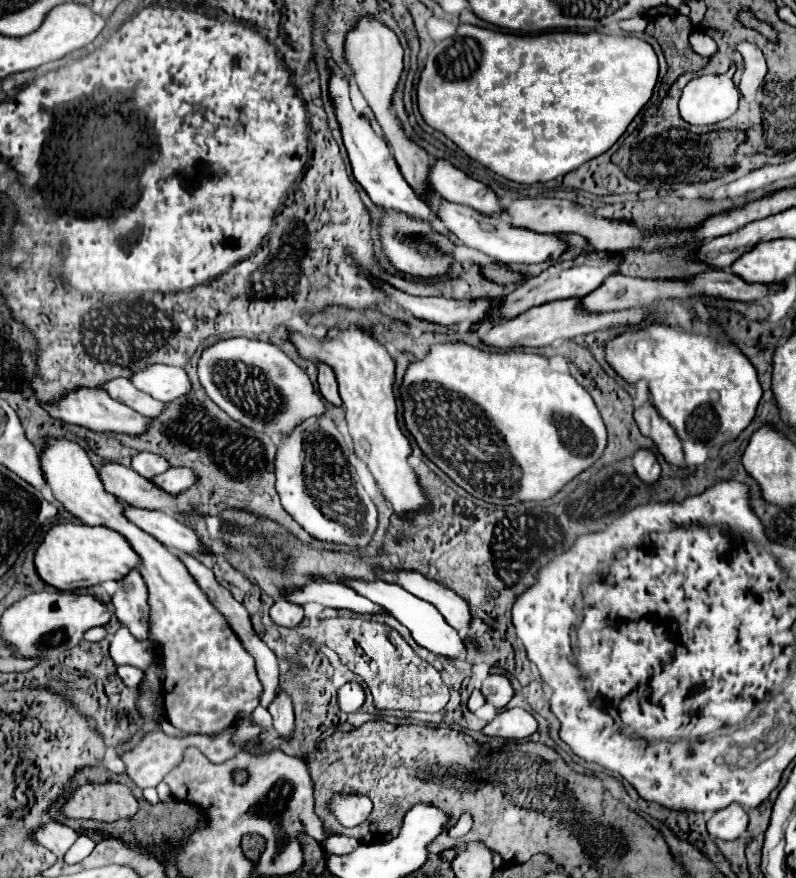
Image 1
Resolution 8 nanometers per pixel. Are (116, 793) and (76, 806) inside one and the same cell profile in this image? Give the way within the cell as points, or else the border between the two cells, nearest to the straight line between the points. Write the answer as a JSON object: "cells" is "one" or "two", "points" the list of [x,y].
{"cells":"one","points":[[96,802]]}

